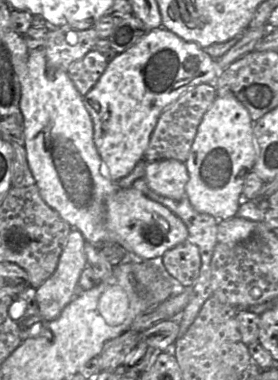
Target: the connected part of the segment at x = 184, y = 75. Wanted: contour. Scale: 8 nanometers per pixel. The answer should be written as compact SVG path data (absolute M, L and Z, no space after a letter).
M163 27L149 30L128 50L118 54L95 86L83 97L83 102L93 123L94 143L102 160L106 177L117 182L127 176L144 158L152 132L162 112L181 95L201 83L215 85L222 68L198 44L187 42Z

